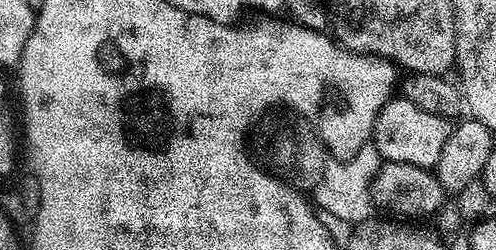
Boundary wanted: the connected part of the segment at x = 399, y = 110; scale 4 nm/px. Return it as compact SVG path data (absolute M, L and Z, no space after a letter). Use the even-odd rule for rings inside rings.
M395 95L383 104L377 115L373 143L383 161L431 169L441 159L441 151L445 151L445 143L451 138L452 130L452 122L448 118L421 111L421 107L413 107L413 103L404 100L401 95Z

